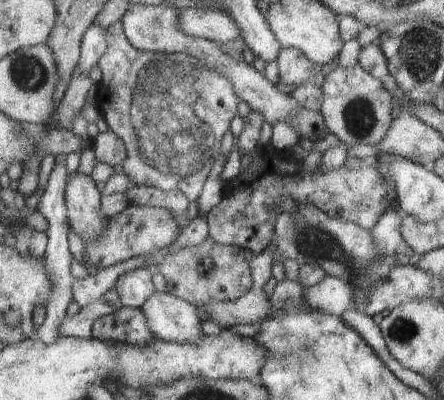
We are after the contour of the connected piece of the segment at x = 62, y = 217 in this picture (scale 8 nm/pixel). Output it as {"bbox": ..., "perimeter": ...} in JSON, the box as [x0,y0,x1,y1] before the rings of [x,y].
{"bbox":[37,154,77,344],"perimeter":[[[66,154],[57,156],[57,164],[54,173],[51,175],[49,186],[41,199],[39,210],[49,221],[49,248],[45,259],[46,269],[49,278],[52,280],[52,293],[47,303],[49,315],[46,323],[37,334],[47,343],[51,344],[59,340],[60,323],[64,321],[65,315],[68,315],[68,307],[75,299],[74,286],[77,278],[72,273],[72,265],[74,265],[74,255],[70,251],[70,233],[71,221],[69,218],[69,209],[67,206],[67,187],[69,184],[68,163],[66,163]]]}

